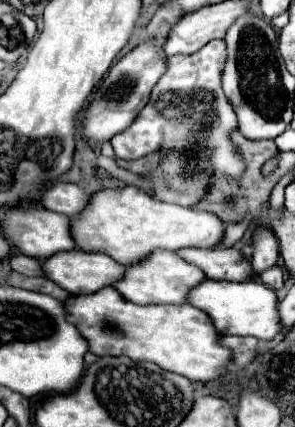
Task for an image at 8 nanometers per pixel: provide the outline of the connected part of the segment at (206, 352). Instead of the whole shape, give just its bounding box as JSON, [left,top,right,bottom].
[66,286,230,380]

